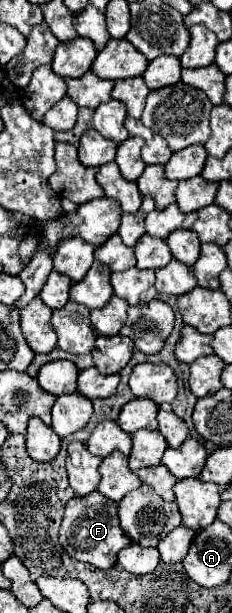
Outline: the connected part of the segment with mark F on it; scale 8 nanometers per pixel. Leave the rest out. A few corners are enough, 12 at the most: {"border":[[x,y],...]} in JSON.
{"border":[[99,492],[67,502],[59,542],[101,570],[131,540]]}

